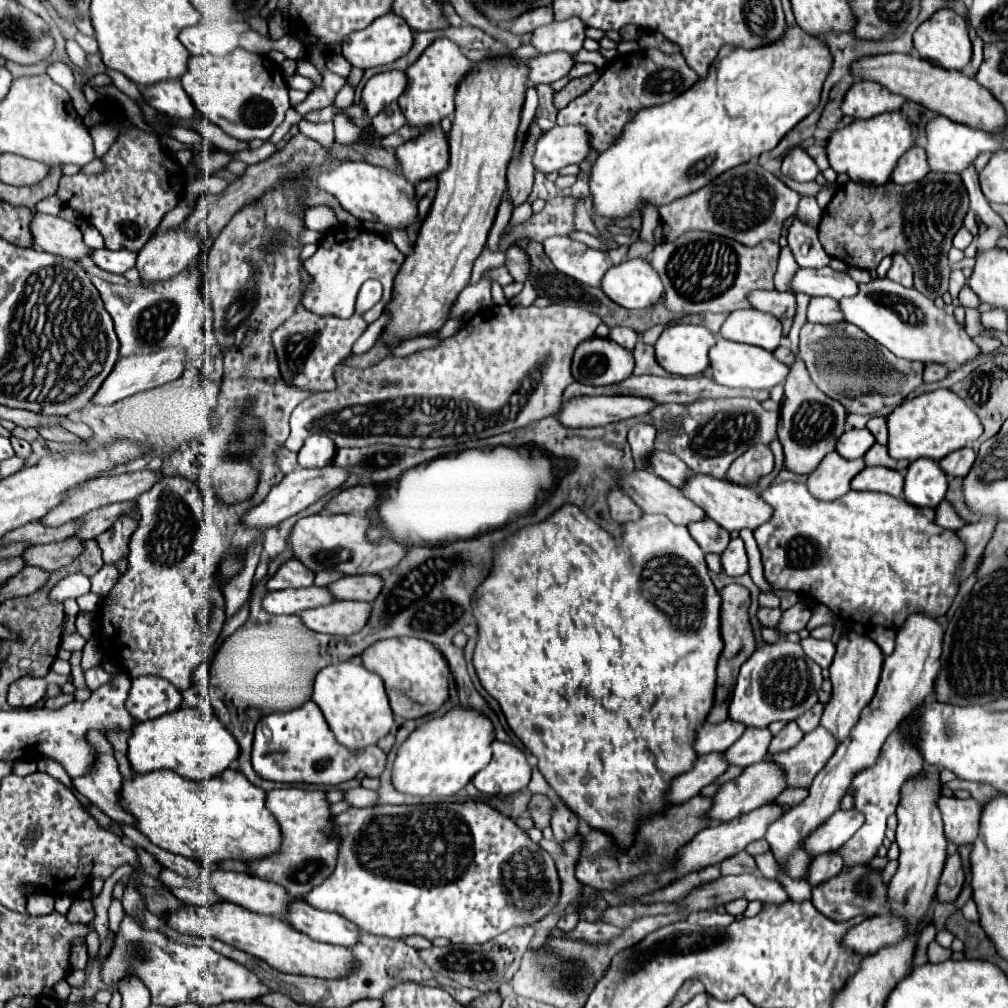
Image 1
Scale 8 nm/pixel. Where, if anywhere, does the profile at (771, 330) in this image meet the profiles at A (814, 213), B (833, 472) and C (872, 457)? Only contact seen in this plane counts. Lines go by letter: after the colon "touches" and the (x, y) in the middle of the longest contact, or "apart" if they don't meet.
A: apart
B: apart
C: apart

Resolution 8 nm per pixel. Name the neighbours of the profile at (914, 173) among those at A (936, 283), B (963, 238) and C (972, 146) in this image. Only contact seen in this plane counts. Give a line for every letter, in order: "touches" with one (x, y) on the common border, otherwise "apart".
A: touches (909, 182)
B: apart
C: touches (926, 159)

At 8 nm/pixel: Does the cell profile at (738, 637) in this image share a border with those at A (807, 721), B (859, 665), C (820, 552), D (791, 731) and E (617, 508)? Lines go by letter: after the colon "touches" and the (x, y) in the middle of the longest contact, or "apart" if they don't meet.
A: apart
B: apart
C: apart
D: apart
E: apart

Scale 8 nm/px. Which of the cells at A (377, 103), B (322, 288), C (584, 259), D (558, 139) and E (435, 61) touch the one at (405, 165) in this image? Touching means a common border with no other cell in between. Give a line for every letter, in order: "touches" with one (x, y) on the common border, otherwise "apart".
A: apart
B: apart
C: apart
D: apart
E: touches (430, 126)

